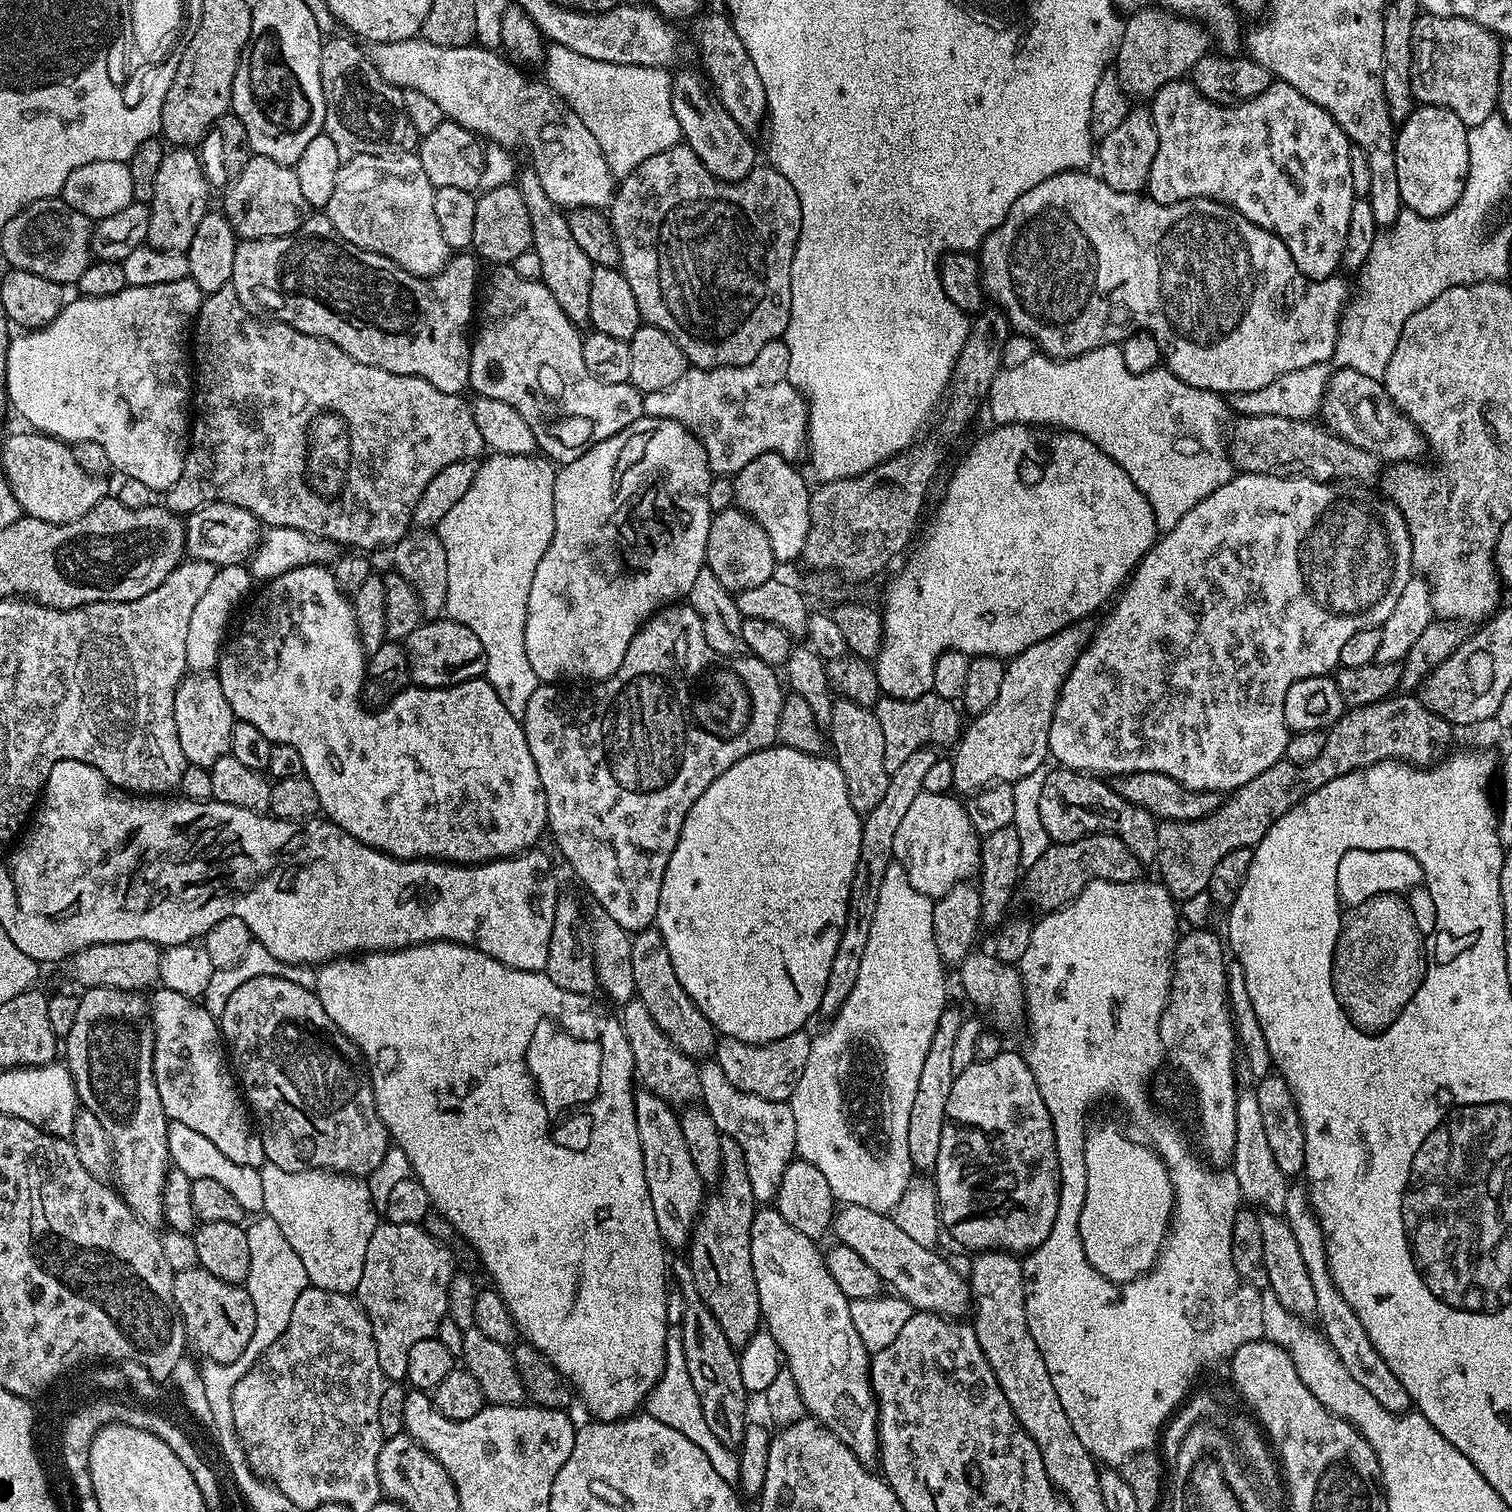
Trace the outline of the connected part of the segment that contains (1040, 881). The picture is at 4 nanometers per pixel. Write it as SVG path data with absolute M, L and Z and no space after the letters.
M1092 832L1074 842L1049 843L1046 854L1042 854L1038 862L1027 865L1018 892L1021 897L1024 895L1030 907L1037 908L1037 913L1047 914L1069 904L1075 896L1082 894L1082 890L1086 890L1086 886L1090 886L1090 882L1134 882L1141 879L1140 871L1140 860L1130 846L1122 842L1122 838L1109 832Z

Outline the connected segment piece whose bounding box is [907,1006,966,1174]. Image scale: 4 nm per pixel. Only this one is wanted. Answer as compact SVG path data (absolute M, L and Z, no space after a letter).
M952 1006L945 1007L938 1018L938 1026L934 1030L934 1038L930 1041L930 1050L926 1050L926 1058L922 1062L922 1075L918 1077L918 1090L914 1094L914 1103L910 1105L910 1126L907 1127L907 1145L913 1169L928 1174L938 1162L938 1146L942 1146L942 1126L946 1098L950 1098L950 1086L956 1080L951 1066L954 1041L958 1039L958 1030L962 1030L965 1013L960 1013Z

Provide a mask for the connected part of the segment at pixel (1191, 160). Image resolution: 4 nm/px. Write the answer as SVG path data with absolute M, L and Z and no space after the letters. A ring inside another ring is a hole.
M1185 78L1166 82L1151 97L1150 107L1158 130L1158 154L1154 154L1146 189L1151 200L1159 204L1179 200L1217 200L1227 204L1259 228L1274 233L1290 250L1294 266L1309 280L1337 275L1354 199L1350 178L1353 145L1322 106L1283 82L1273 82L1262 94L1241 104L1215 104L1198 94L1191 79Z

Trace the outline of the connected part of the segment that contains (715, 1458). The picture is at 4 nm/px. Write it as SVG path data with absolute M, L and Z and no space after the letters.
M678 1326L669 1327L666 1334L666 1346L664 1347L664 1369L658 1378L658 1382L652 1388L646 1401L647 1415L658 1418L665 1426L670 1426L670 1430L678 1430L678 1434L683 1434L710 1458L714 1470L726 1482L735 1485L740 1478L740 1462L737 1453L733 1449L727 1448L718 1438L714 1438L714 1433L710 1431L710 1426L706 1426L706 1414L702 1414L702 1406L698 1402L698 1394L694 1394L694 1382L690 1382L690 1370L686 1370L686 1354L682 1351L682 1330Z

